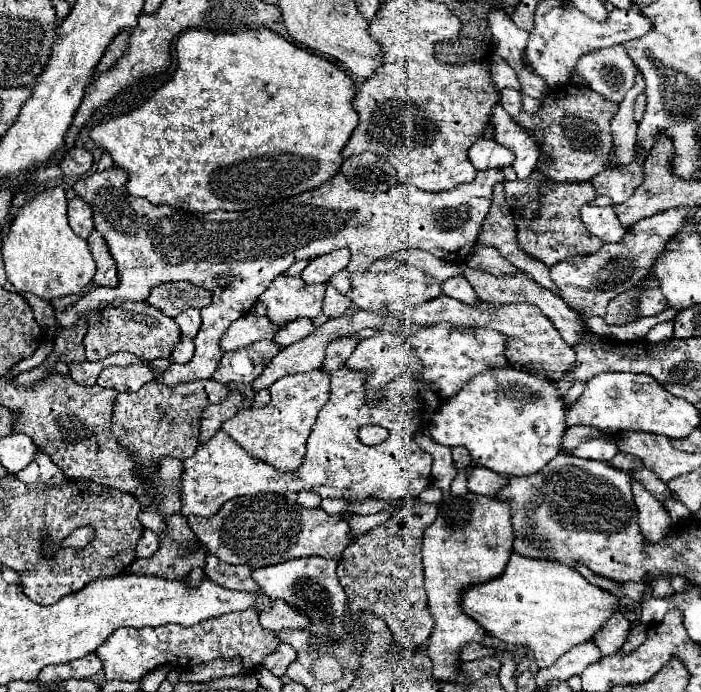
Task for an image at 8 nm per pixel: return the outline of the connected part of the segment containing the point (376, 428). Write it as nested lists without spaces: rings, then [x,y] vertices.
[[[364,425],[360,429],[358,437],[360,437],[360,441],[364,445],[380,445],[380,443],[384,443],[390,437],[390,431],[380,427],[380,425]]]

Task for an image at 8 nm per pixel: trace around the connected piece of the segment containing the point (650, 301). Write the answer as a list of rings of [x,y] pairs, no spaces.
[[[648,277],[644,281],[646,289],[640,293],[640,305],[638,305],[638,315],[648,317],[648,315],[658,315],[666,309],[666,299],[658,287],[656,277]]]

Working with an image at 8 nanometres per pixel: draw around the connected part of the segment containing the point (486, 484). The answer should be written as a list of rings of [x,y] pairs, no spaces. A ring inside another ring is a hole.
[[[472,467],[468,473],[468,489],[478,495],[496,497],[498,491],[508,485],[508,475],[500,475],[496,471],[488,471],[484,467]]]

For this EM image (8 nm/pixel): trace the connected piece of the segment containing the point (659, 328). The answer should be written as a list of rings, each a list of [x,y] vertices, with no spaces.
[[[674,319],[664,321],[664,323],[658,323],[658,325],[654,325],[654,327],[648,331],[646,339],[652,341],[652,343],[668,341],[668,339],[672,339],[672,329],[674,329]]]

